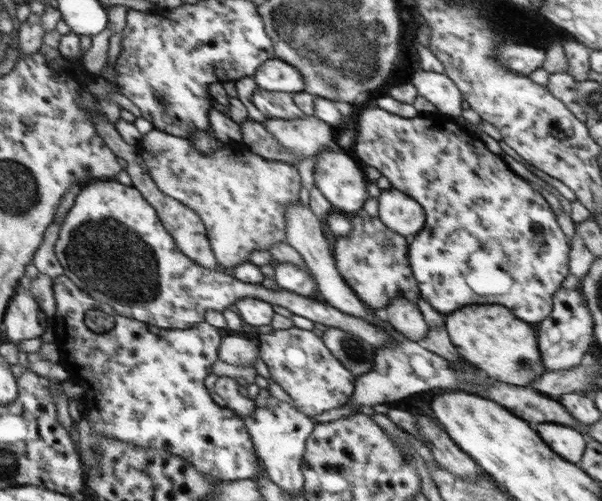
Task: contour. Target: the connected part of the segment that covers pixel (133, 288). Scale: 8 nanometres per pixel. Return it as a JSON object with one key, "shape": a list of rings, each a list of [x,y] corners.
{"shape":[[[104,179],[85,185],[78,196],[73,210],[61,229],[61,239],[56,245],[56,252],[66,269],[67,277],[71,277],[81,289],[101,301],[113,306],[121,315],[135,318],[161,329],[192,329],[197,324],[207,321],[207,313],[211,309],[227,311],[235,307],[238,301],[245,297],[255,297],[281,305],[293,314],[307,317],[327,327],[343,329],[348,333],[363,338],[375,349],[389,346],[391,339],[383,334],[373,323],[361,318],[343,313],[339,308],[328,303],[321,297],[307,297],[282,288],[271,290],[263,283],[247,283],[237,276],[228,274],[225,270],[209,269],[194,258],[188,256],[180,247],[174,234],[166,228],[158,209],[144,196],[137,187],[123,185],[116,179]]]}

